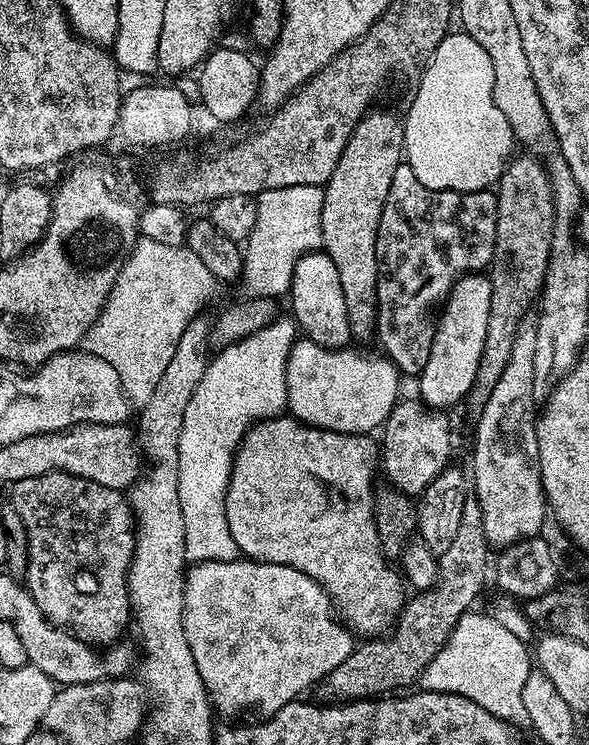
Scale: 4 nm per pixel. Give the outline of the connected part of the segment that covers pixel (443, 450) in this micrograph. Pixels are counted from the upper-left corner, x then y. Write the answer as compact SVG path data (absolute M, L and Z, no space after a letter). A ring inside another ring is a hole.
M401 399L388 415L382 435L382 472L388 475L387 483L409 498L416 498L427 491L434 478L449 467L452 456L452 432L448 429L447 415L433 410L419 399Z

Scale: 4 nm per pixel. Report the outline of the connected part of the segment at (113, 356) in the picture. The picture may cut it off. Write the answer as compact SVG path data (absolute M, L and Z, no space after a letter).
M137 239L128 261L122 266L110 290L103 312L83 338L83 351L93 352L102 358L102 362L110 362L110 366L118 370L118 378L122 378L122 386L129 401L133 405L143 406L150 402L150 396L158 386L158 378L162 378L170 358L174 358L174 350L186 326L190 326L190 322L203 313L200 311L216 287L216 277L210 274L210 270L206 270L202 258L192 255L188 247L166 246L162 242Z

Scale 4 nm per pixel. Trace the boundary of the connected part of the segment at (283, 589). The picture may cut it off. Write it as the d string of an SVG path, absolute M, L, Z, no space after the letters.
M256 558L230 562L192 564L184 577L184 633L194 654L198 674L208 691L213 709L228 718L257 708L269 717L293 703L308 687L319 685L330 670L350 658L354 636L338 619L332 600L314 578L285 564L269 564Z

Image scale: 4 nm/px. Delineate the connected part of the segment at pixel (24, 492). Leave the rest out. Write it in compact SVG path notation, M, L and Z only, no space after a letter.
M51 472L42 474L38 478L17 480L11 485L12 496L10 503L18 510L22 518L22 526L26 526L26 542L28 543L28 575L26 587L28 593L38 602L38 610L44 615L45 620L51 624L59 624L61 628L68 629L80 640L93 646L107 646L117 643L124 632L124 627L130 624L130 605L128 603L128 568L132 565L132 555L136 549L136 517L132 515L132 506L129 497L119 488L98 486L98 482L78 478L74 474L65 472Z

